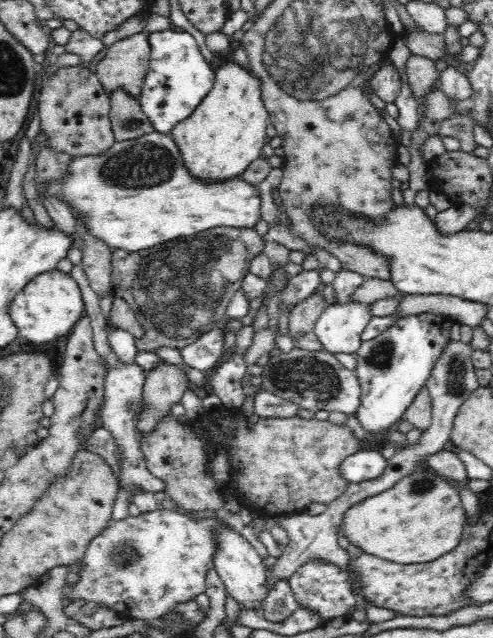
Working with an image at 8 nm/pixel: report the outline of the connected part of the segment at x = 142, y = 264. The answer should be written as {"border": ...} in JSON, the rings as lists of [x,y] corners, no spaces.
{"border":[[[225,226],[170,240],[147,250],[132,253],[123,249],[113,250],[111,294],[129,302],[139,325],[143,328],[143,337],[135,339],[137,349],[155,352],[159,347],[173,347],[180,350],[211,330],[223,317],[232,290],[241,287],[240,275],[249,271],[249,261],[263,252],[264,248],[264,237],[257,234],[255,228],[239,229]]]}

